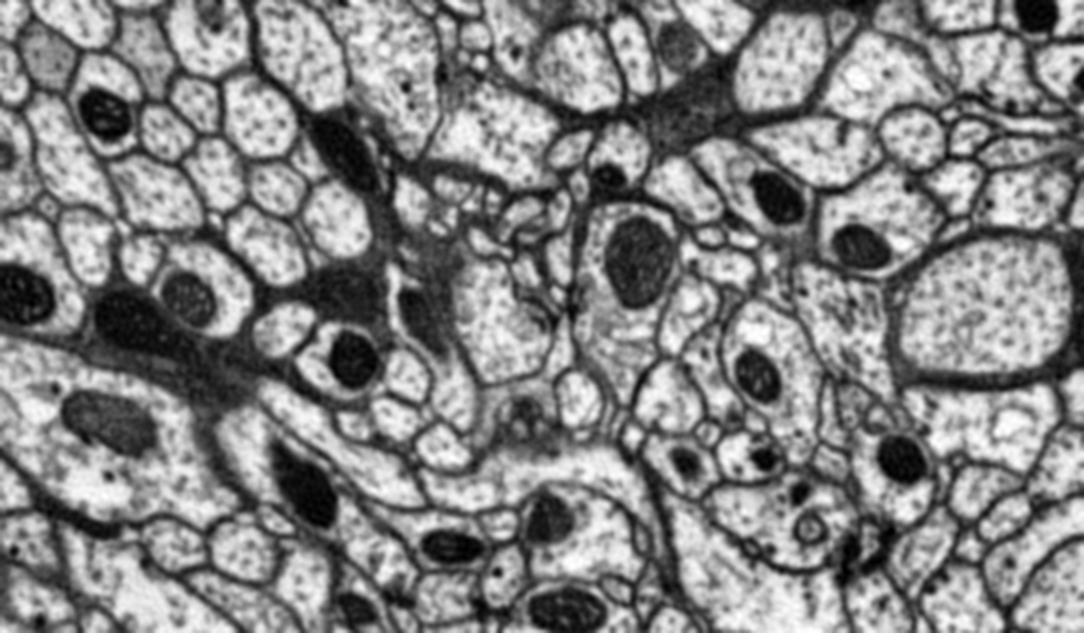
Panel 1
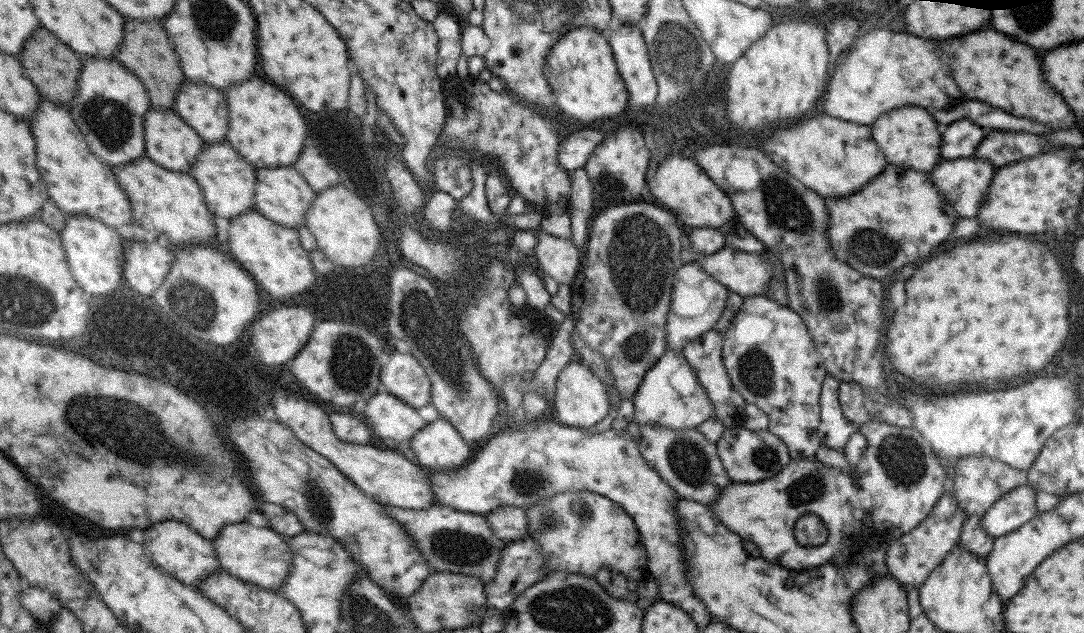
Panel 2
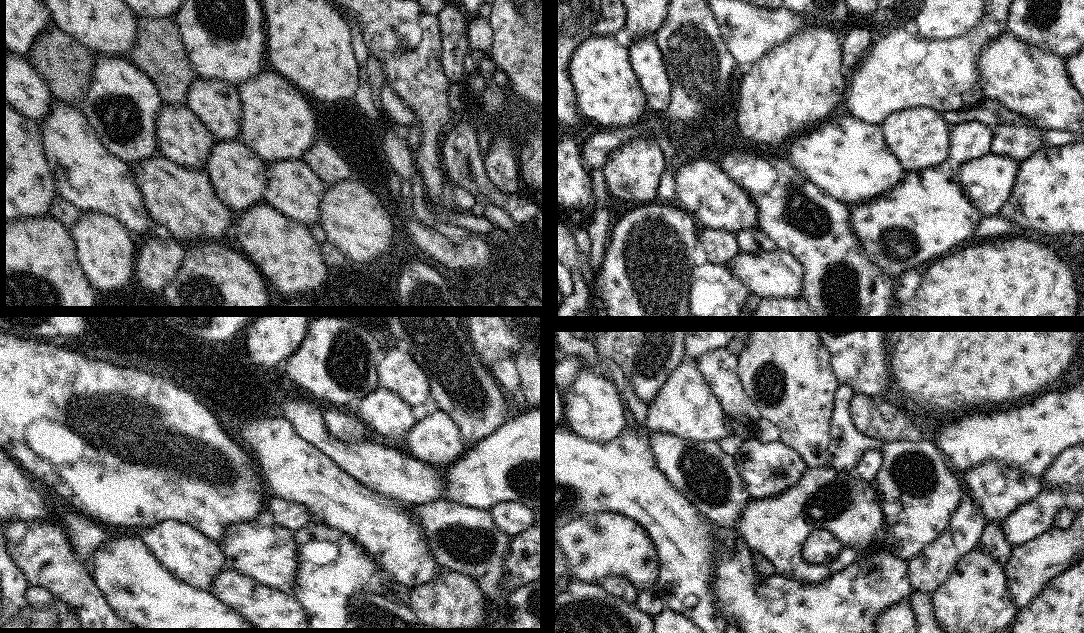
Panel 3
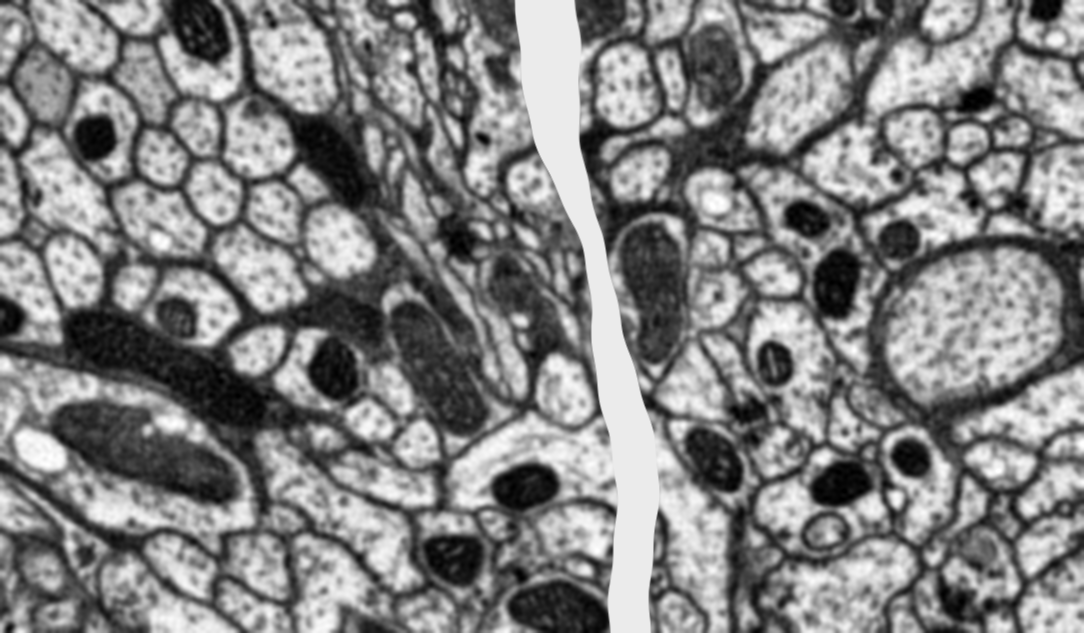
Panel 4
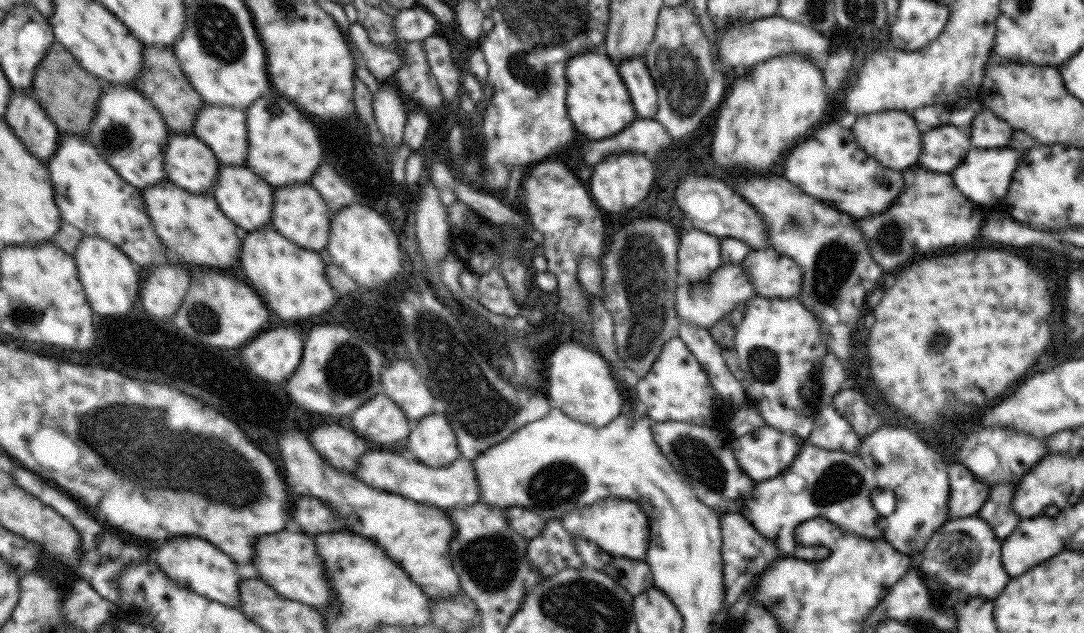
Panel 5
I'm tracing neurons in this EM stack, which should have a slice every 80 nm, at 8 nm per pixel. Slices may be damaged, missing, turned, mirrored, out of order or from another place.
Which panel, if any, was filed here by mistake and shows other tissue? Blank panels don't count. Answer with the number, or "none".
none

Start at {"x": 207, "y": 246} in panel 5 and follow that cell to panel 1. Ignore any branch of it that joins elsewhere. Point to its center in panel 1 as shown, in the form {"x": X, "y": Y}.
{"x": 155, "y": 196}

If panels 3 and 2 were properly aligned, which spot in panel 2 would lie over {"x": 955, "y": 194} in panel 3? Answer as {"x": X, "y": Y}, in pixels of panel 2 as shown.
{"x": 940, "y": 195}

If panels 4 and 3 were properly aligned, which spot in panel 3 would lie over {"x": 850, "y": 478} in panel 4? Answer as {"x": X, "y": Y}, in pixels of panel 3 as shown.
{"x": 849, "y": 494}

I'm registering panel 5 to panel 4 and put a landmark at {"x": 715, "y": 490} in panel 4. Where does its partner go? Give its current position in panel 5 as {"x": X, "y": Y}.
{"x": 697, "y": 492}

